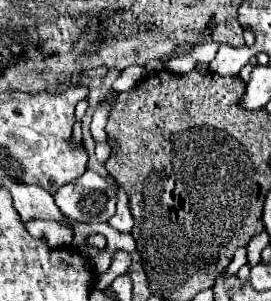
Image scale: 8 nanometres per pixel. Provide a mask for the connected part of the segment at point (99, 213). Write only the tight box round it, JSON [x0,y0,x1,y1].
[54,171,118,221]

